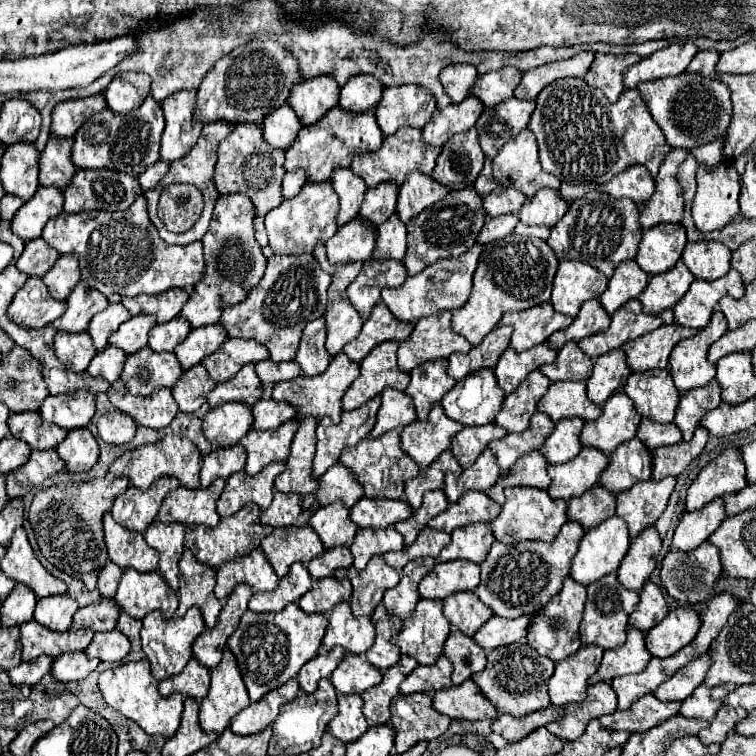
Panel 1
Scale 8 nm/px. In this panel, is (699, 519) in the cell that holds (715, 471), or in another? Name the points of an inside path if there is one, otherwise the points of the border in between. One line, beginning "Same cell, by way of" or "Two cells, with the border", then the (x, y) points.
Two cells, with the border (686, 511), (700, 510), (706, 504), (722, 498)

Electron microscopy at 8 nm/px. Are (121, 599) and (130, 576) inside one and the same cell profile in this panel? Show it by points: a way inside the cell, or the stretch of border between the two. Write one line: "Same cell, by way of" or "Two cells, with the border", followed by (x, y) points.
Same cell, by way of (124, 588)

